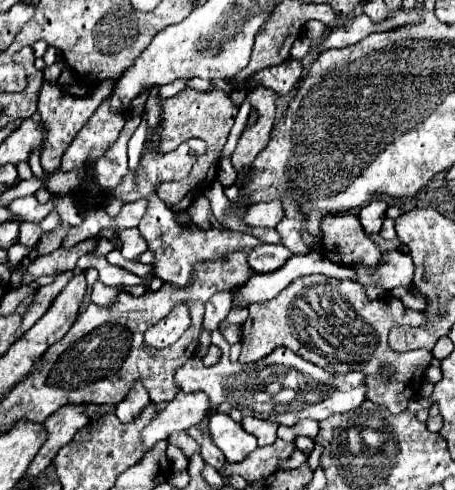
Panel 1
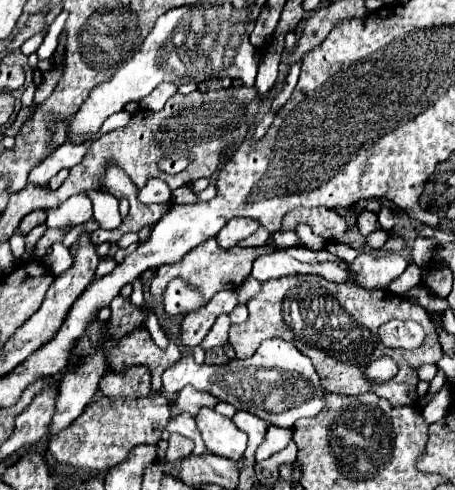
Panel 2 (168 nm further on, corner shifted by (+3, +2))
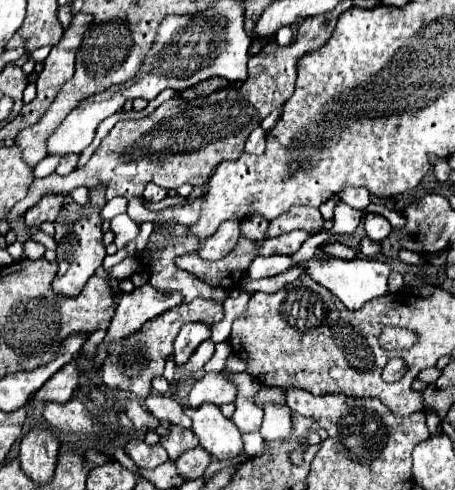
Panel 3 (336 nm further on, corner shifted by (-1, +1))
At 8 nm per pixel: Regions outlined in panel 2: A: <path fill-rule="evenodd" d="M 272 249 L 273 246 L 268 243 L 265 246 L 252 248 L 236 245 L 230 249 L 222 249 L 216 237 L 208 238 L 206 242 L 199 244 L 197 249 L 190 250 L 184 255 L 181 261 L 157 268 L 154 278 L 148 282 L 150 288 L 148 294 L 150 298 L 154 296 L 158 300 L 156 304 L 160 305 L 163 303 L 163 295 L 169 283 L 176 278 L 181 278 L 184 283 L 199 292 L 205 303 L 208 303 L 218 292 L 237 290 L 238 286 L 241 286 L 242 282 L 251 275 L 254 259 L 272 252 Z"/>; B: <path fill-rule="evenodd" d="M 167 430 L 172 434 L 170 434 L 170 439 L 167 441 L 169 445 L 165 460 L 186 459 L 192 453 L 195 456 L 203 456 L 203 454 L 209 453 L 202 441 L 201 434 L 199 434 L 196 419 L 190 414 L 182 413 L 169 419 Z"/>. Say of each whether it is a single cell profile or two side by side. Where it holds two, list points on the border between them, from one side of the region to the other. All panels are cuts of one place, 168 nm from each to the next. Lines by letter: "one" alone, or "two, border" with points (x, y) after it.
A: one
B: two, border (172, 433), (177, 432), (187, 437), (194, 444), (193, 452)

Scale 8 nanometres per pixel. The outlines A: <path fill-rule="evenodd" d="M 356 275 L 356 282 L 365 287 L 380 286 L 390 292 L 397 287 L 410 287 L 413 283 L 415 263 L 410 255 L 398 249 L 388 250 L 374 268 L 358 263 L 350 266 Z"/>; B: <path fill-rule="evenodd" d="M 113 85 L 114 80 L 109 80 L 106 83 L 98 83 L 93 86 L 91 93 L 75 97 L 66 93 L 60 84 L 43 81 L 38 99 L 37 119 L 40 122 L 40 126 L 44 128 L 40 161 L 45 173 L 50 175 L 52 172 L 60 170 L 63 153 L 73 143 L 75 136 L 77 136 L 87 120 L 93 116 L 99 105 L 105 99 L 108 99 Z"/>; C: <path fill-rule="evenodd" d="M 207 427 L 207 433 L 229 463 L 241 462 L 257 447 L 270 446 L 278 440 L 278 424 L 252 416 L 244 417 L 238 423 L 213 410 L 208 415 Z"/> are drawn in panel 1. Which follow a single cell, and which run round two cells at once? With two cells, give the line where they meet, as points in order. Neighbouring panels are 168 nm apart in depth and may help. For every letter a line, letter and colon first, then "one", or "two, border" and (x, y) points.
A: one
B: one
C: two, border (240, 423), (256, 439), (258, 446)

